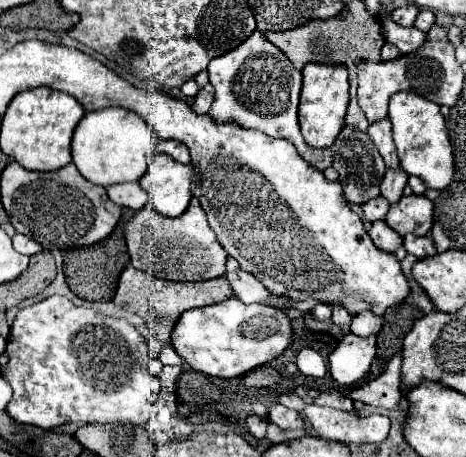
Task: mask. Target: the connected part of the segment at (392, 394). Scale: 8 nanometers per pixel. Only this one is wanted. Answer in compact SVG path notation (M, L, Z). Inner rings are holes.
M397 353L387 369L373 381L353 389L351 399L355 401L363 401L367 405L373 407L383 407L383 409L397 409L399 407L399 399L401 399L401 377L399 377L399 369L401 369L401 355Z

